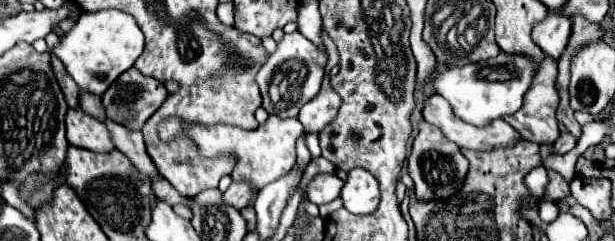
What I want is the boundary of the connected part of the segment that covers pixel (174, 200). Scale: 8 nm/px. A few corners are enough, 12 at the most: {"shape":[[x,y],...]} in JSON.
{"shape":[[151,177],[153,193],[169,205],[189,205],[163,177]]}

